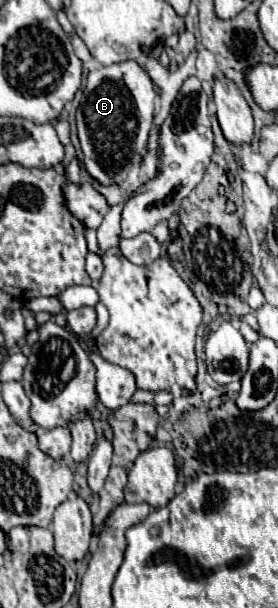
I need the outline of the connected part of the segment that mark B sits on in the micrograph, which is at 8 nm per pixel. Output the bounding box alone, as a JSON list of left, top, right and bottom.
[76,61,158,185]

